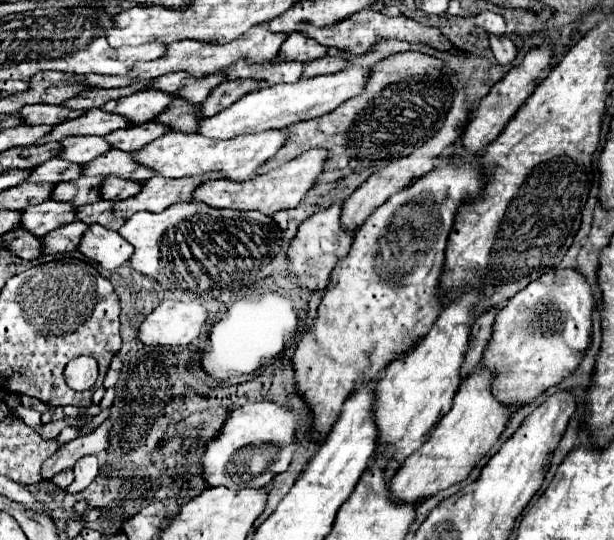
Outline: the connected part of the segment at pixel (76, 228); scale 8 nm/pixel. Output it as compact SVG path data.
M73 221L69 225L63 225L61 229L55 229L53 233L47 233L43 237L43 253L75 251L87 229L89 225L85 225L83 221Z

